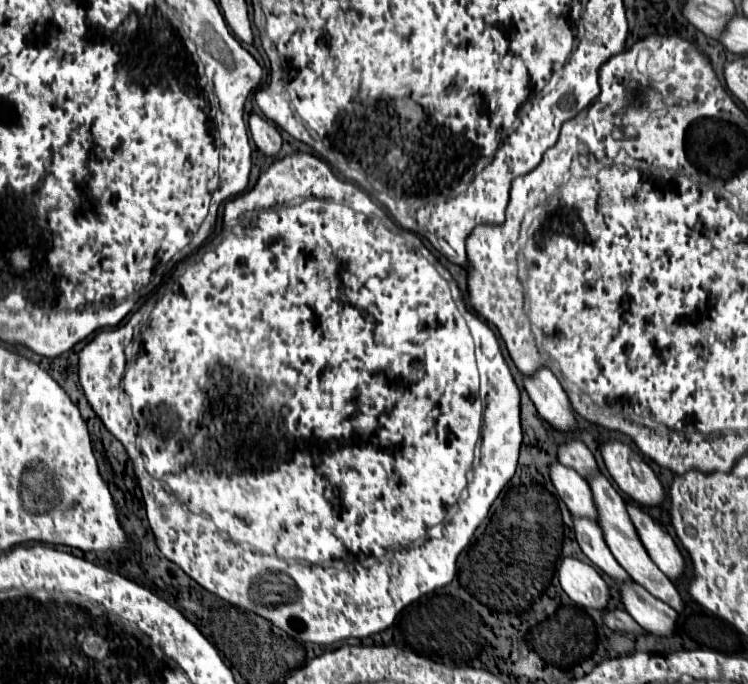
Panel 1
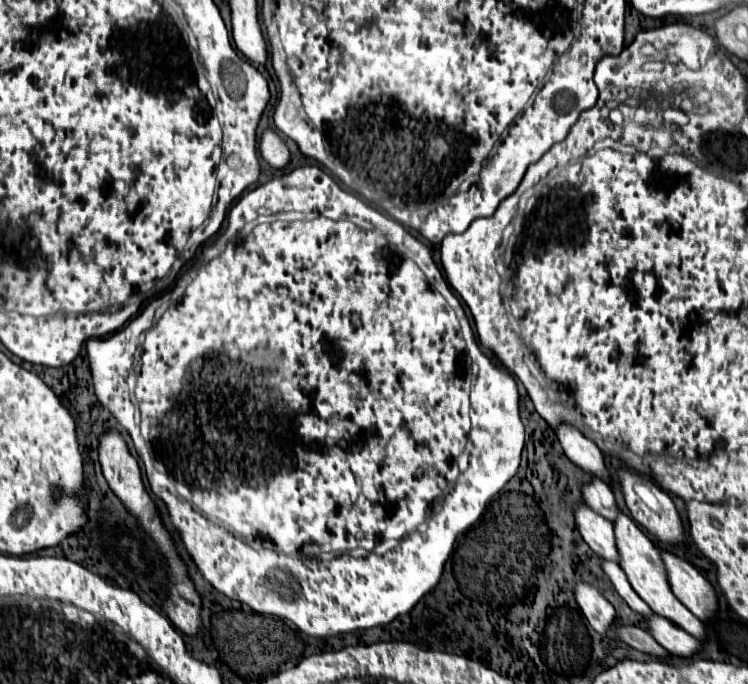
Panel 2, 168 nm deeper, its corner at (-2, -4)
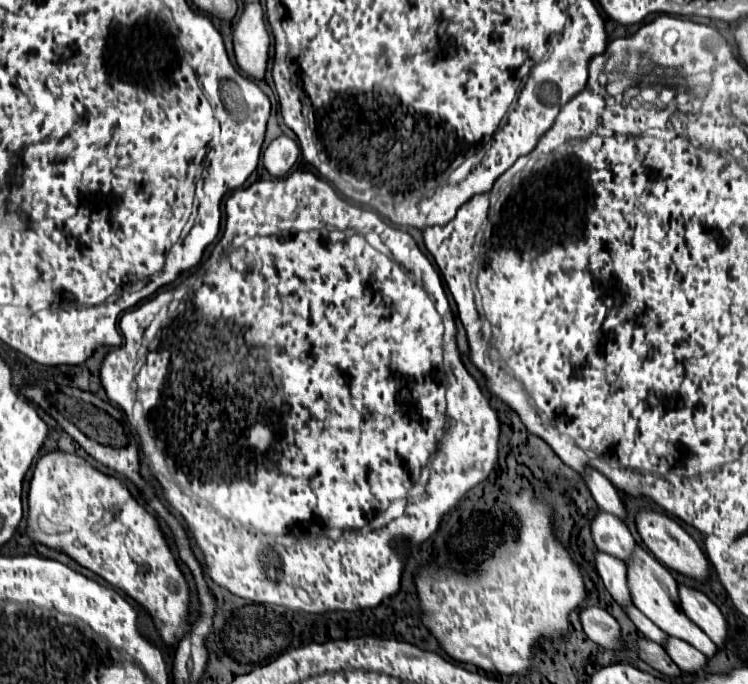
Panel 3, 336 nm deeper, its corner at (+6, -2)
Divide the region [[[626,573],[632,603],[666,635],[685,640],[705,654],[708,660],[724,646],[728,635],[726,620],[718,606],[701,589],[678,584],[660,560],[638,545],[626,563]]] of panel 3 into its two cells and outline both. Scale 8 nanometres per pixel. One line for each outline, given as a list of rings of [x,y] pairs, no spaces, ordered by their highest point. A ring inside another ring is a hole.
[[[635,545],[630,559],[626,563],[626,573],[631,601],[647,619],[655,623],[666,635],[685,640],[700,650],[708,660],[716,654],[719,647],[683,613],[678,595],[678,583],[660,560],[657,560],[645,548]]]
[[[678,584],[678,595],[683,613],[703,630],[717,647],[724,646],[728,629],[718,606],[701,589]]]

